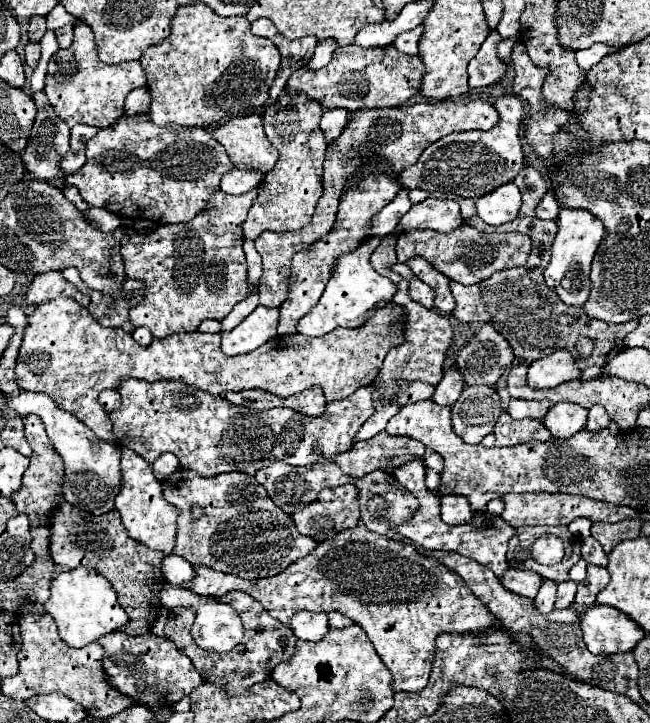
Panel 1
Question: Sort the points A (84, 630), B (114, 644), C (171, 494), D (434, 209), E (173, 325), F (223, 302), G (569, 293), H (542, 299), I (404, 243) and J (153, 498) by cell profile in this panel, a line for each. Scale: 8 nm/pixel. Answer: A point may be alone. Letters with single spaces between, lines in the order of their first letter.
A
B
C
D
E F
G
H
I
J

